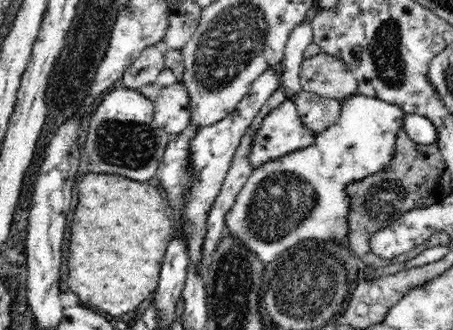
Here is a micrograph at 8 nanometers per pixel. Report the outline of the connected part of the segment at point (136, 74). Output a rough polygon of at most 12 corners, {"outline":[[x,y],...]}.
{"outline":[[148,46],[124,71],[122,84],[137,90],[158,79],[165,56]]}

